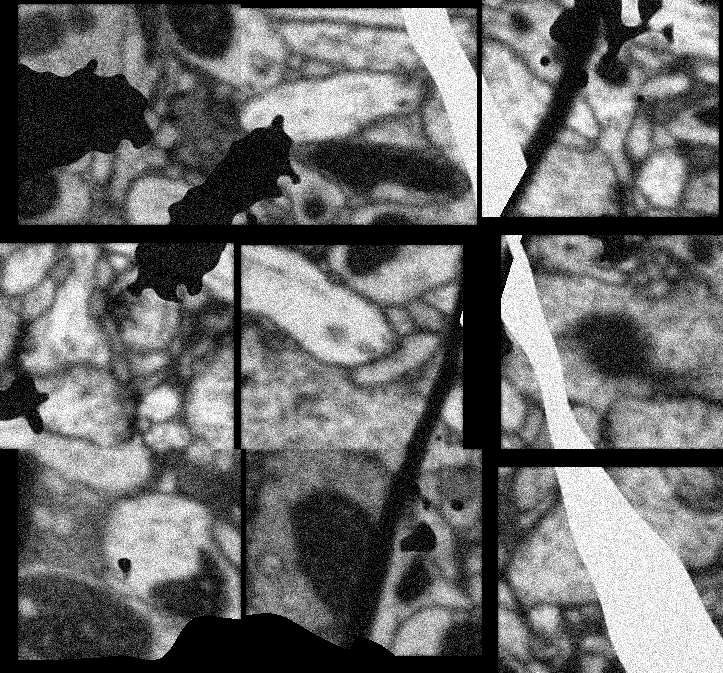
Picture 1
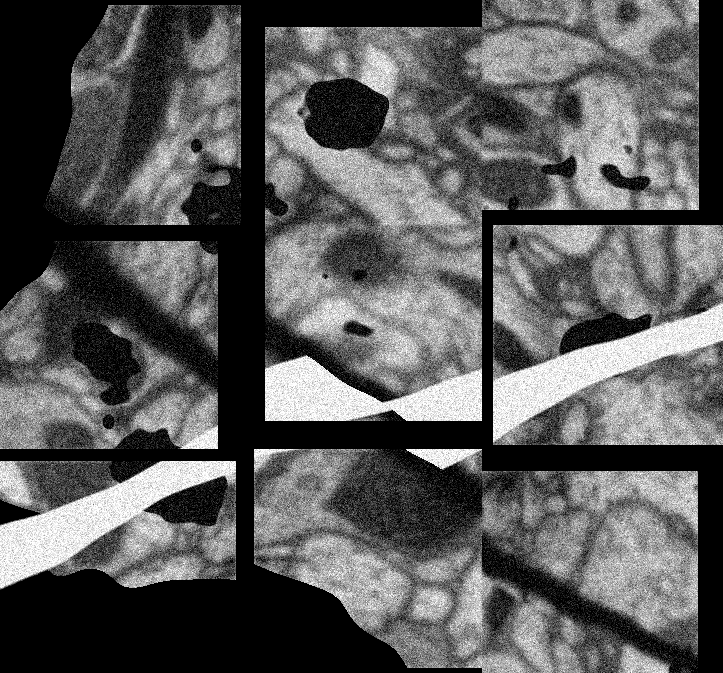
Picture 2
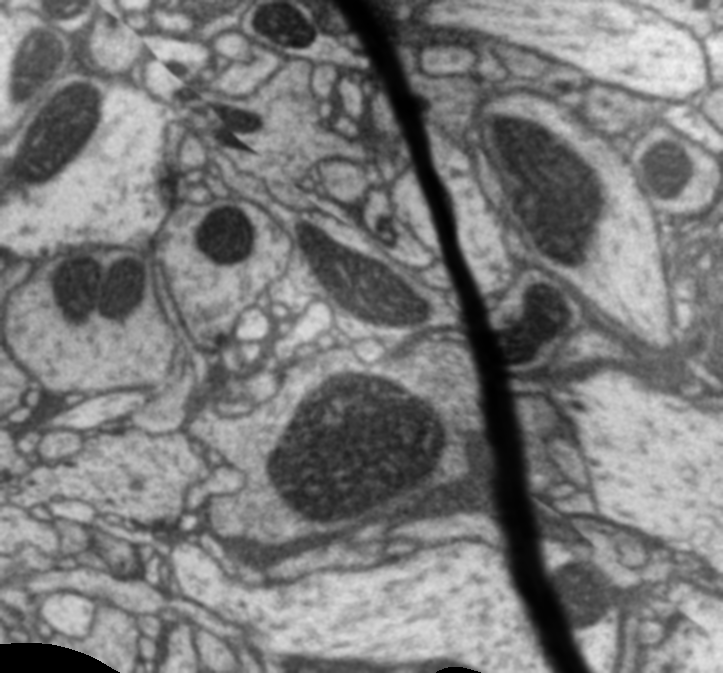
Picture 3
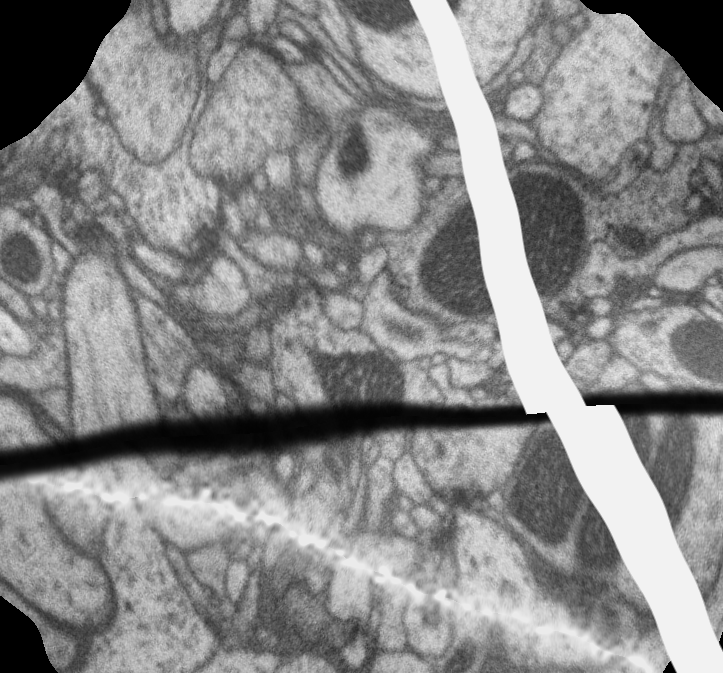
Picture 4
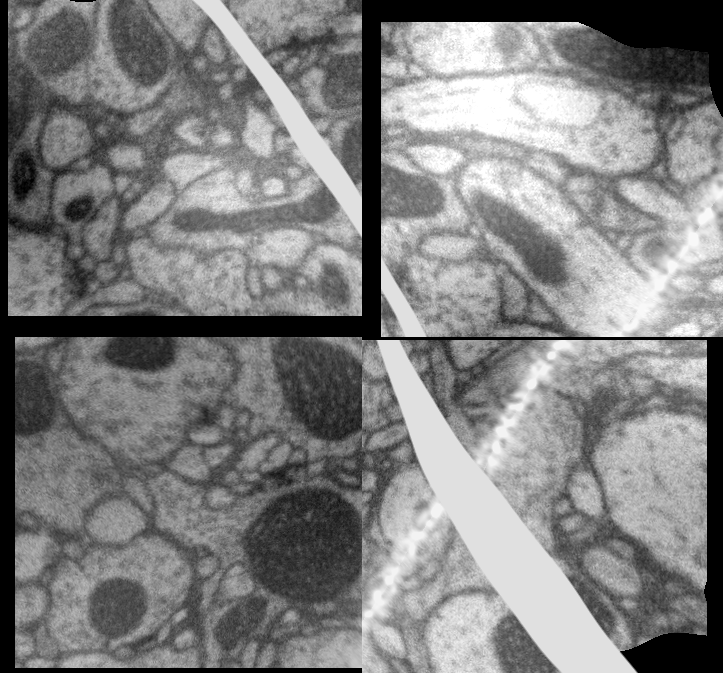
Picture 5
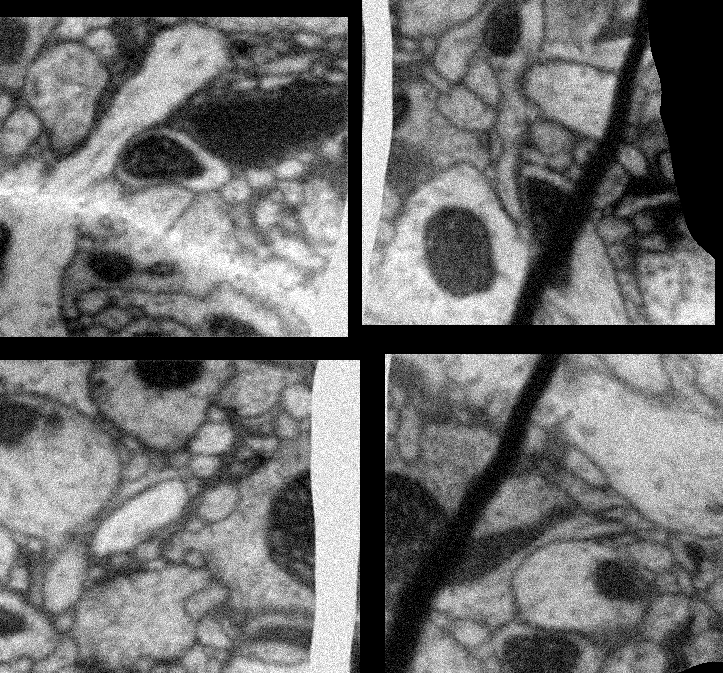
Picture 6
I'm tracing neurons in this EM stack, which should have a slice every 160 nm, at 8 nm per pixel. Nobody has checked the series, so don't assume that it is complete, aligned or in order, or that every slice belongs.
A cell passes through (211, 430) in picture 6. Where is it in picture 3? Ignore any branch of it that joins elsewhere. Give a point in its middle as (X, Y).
(253, 326)

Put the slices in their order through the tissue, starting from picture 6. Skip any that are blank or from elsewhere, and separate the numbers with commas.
6, 3, 5, 4, 2, 1

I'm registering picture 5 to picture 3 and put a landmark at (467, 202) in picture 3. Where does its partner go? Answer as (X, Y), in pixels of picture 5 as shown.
(488, 279)

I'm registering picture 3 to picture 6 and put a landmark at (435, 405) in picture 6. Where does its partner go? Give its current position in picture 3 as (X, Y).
(402, 304)

